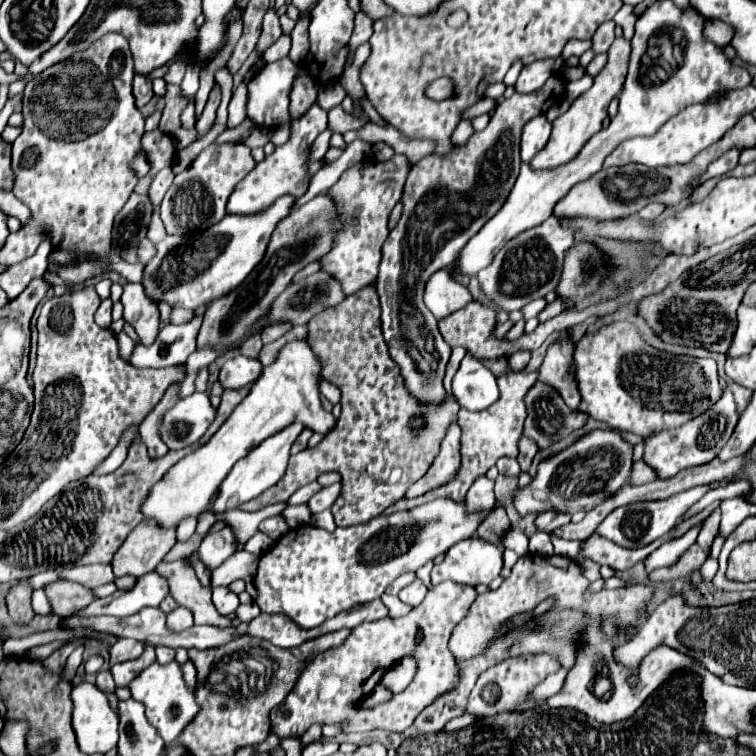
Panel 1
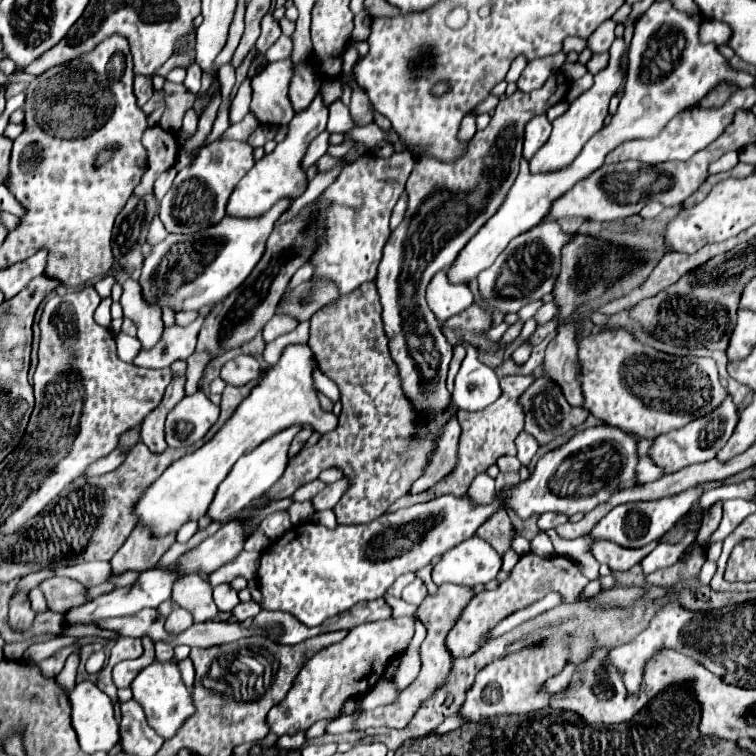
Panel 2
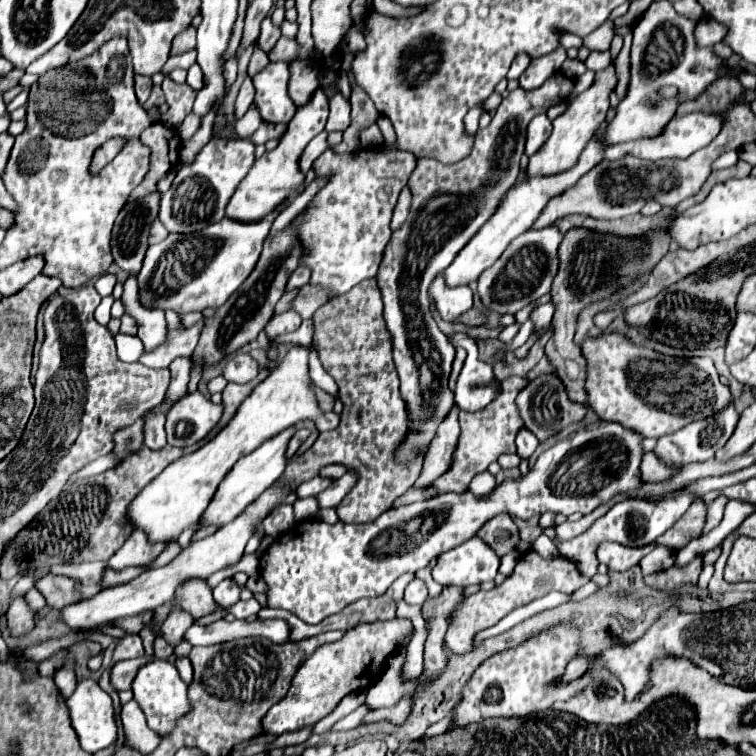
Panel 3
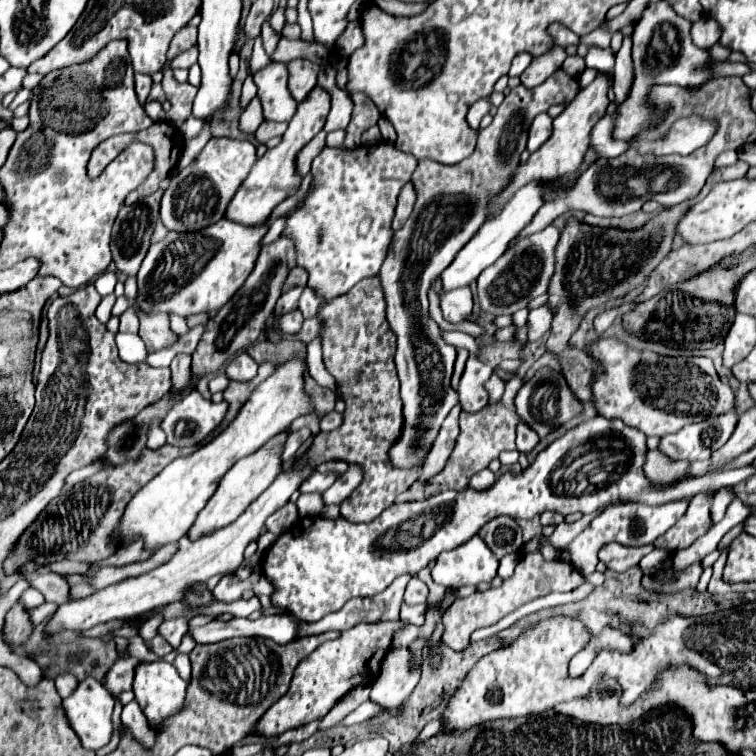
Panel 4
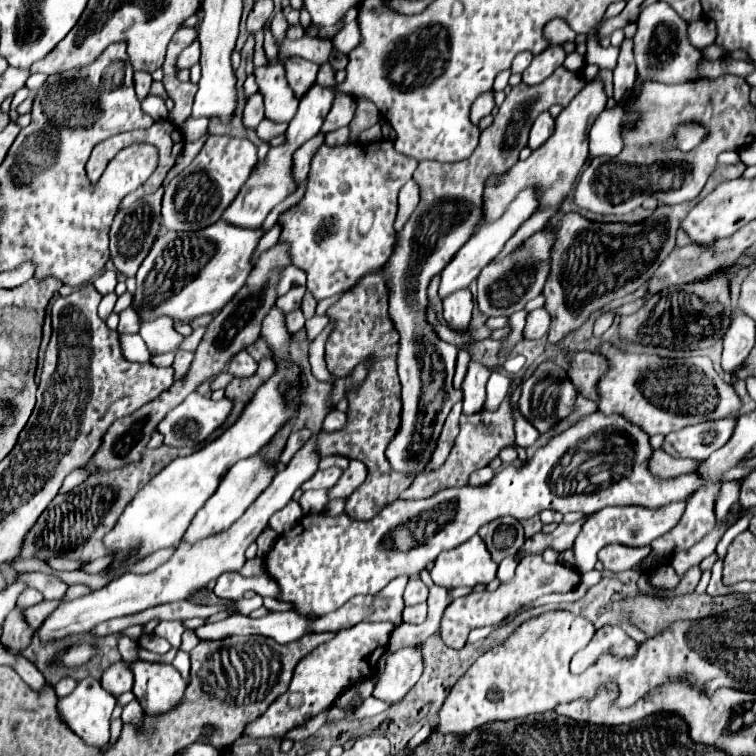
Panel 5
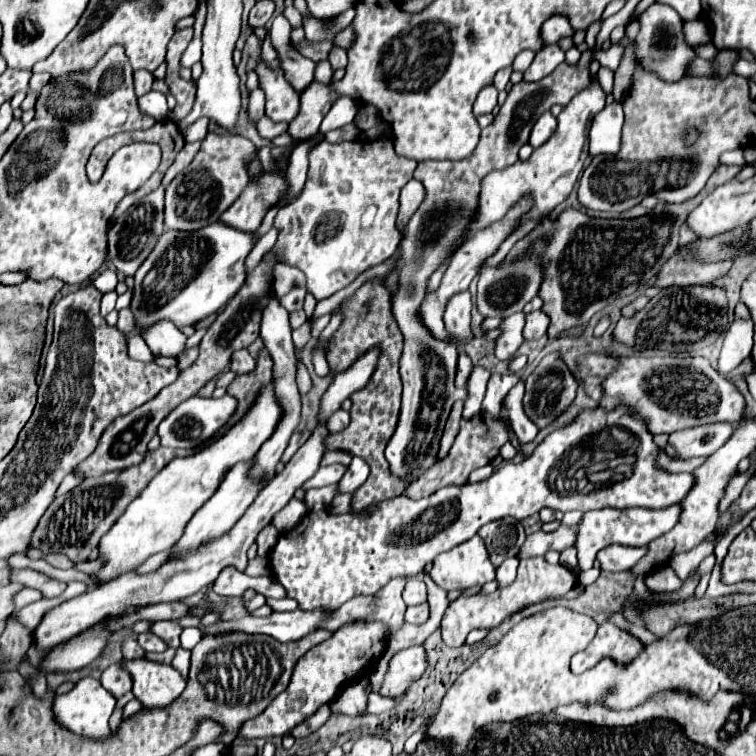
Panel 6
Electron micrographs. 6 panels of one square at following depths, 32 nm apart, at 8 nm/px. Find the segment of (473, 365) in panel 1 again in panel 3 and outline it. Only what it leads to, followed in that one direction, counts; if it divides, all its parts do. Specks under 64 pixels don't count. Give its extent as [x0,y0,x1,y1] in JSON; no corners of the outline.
[447,333,494,412]

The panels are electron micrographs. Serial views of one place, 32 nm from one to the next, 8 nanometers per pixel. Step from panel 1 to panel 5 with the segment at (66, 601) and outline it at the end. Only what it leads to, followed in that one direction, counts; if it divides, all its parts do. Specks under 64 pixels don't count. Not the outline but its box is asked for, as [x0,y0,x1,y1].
[16,572,68,600]

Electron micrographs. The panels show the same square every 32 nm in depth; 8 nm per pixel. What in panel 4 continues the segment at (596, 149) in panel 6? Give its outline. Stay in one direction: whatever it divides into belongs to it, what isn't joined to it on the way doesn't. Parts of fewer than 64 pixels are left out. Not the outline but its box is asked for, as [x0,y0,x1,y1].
[590,112,628,158]

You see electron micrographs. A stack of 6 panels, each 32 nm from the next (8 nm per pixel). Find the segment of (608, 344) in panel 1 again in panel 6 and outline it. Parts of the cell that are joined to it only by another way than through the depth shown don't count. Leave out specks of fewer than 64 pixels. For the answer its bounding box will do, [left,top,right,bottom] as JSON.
[602,356,746,434]

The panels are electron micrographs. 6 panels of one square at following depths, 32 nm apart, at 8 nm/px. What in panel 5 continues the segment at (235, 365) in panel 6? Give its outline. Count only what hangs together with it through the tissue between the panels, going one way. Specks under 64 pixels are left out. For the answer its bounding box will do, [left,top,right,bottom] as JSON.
[228,350,256,378]

